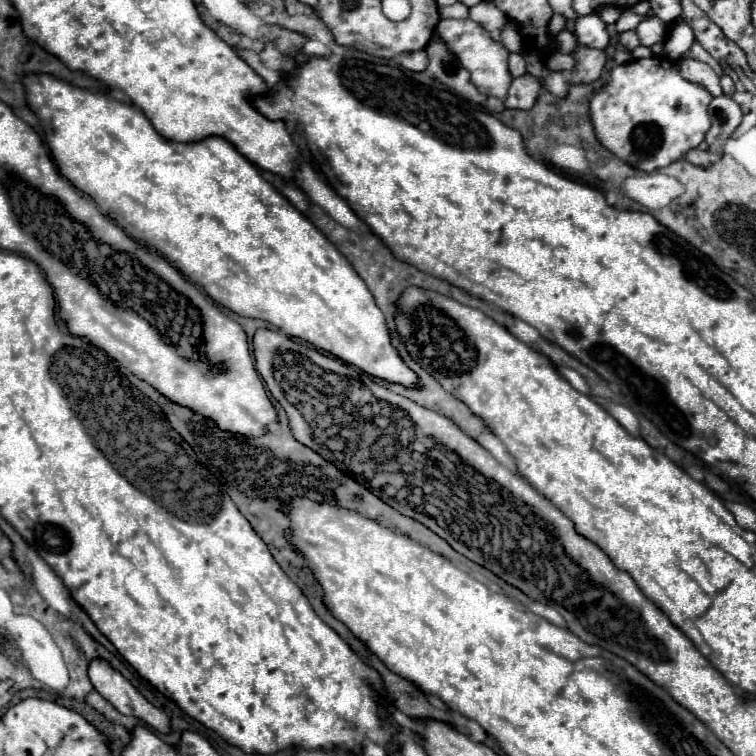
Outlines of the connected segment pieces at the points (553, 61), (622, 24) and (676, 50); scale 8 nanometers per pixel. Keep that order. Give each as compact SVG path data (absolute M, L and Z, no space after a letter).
M554 52L548 56L546 60L546 66L550 70L560 70L560 72L568 72L574 68L574 56L572 54L562 54L562 52Z
M624 10L624 12L622 12L622 16L620 16L620 18L618 18L618 22L616 22L616 30L618 30L618 32L634 30L634 28L642 22L642 18L644 18L644 16L638 16L638 14L630 12L630 10Z
M678 20L678 22L674 22L674 26L672 26L672 30L664 42L664 56L676 62L678 58L684 56L684 52L690 50L692 42L694 42L692 28L686 22Z

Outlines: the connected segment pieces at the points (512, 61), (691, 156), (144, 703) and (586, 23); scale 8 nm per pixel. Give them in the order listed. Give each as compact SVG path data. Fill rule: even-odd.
M510 54L508 58L508 70L510 70L510 76L512 78L518 78L526 72L526 60L522 54Z
M692 148L684 158L686 158L688 162L696 164L696 166L706 166L706 164L710 164L708 152L702 152L702 150L698 150L698 148Z
M94 658L88 664L88 678L94 690L100 692L118 712L136 716L160 732L170 730L170 720L164 710L154 708L108 660Z
M596 14L580 16L576 20L576 30L574 32L576 32L576 38L582 46L598 48L598 50L604 50L608 46L606 24Z

